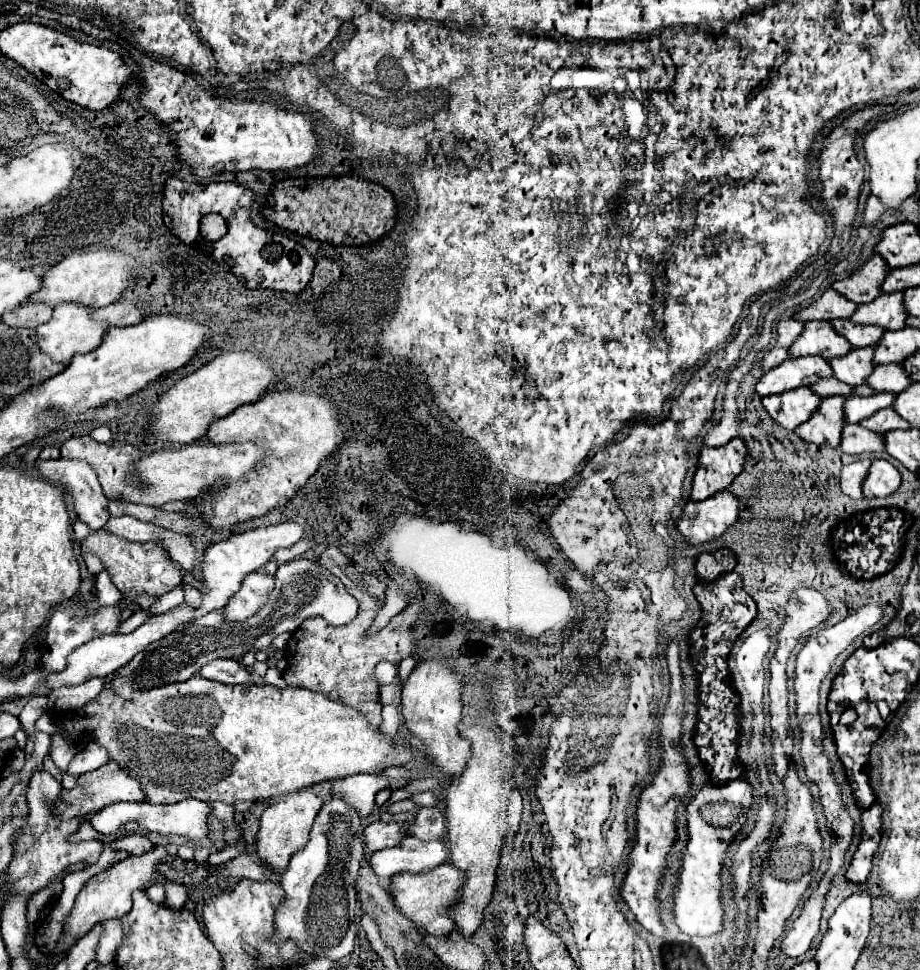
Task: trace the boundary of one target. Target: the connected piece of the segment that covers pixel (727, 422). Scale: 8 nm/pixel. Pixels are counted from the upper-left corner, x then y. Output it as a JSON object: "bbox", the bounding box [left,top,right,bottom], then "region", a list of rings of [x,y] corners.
{"bbox":[702,366,746,446],"region":[[[738,366],[732,372],[728,386],[726,386],[726,394],[724,394],[724,408],[722,408],[722,416],[720,420],[714,424],[714,428],[710,432],[706,432],[706,436],[702,438],[704,446],[720,446],[730,442],[736,436],[738,430],[738,414],[736,414],[736,400],[734,400],[734,392],[738,388],[738,382],[742,378],[742,374],[746,372],[744,366]]]}

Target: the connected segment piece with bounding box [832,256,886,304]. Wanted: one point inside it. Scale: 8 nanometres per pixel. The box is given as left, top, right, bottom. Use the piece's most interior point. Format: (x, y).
(861, 287)

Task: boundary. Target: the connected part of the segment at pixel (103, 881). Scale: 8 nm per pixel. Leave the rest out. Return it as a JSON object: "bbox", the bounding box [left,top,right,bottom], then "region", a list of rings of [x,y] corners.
{"bbox":[62,846,166,940],"region":[[[154,846],[150,852],[146,852],[142,856],[128,856],[126,860],[114,864],[110,870],[100,872],[94,878],[90,878],[84,884],[84,888],[80,890],[80,894],[76,896],[72,912],[64,920],[64,928],[62,928],[64,936],[78,940],[78,938],[86,936],[96,924],[102,924],[110,918],[122,918],[124,914],[128,914],[132,908],[132,892],[142,890],[154,882],[154,874],[156,874],[154,868],[162,862],[164,856],[166,856],[166,848]]]}

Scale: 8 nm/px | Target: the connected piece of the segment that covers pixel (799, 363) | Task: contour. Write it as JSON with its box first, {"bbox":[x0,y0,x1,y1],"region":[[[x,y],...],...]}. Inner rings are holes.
{"bbox":[756,356,832,396],"region":[[[804,356],[804,358],[786,358],[776,368],[768,370],[756,384],[756,392],[760,396],[782,394],[786,390],[794,390],[798,386],[810,386],[822,378],[830,378],[832,370],[828,362],[820,356]]]}

